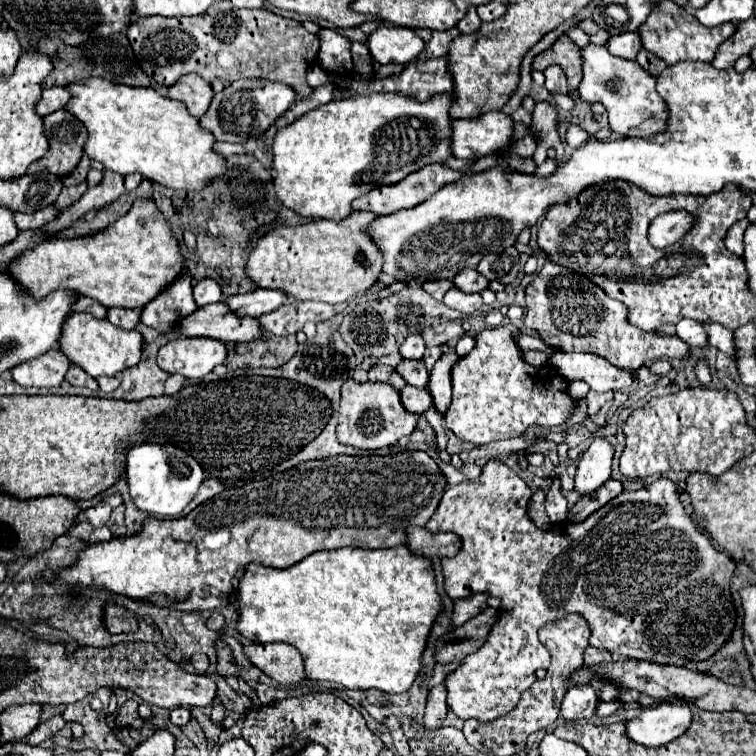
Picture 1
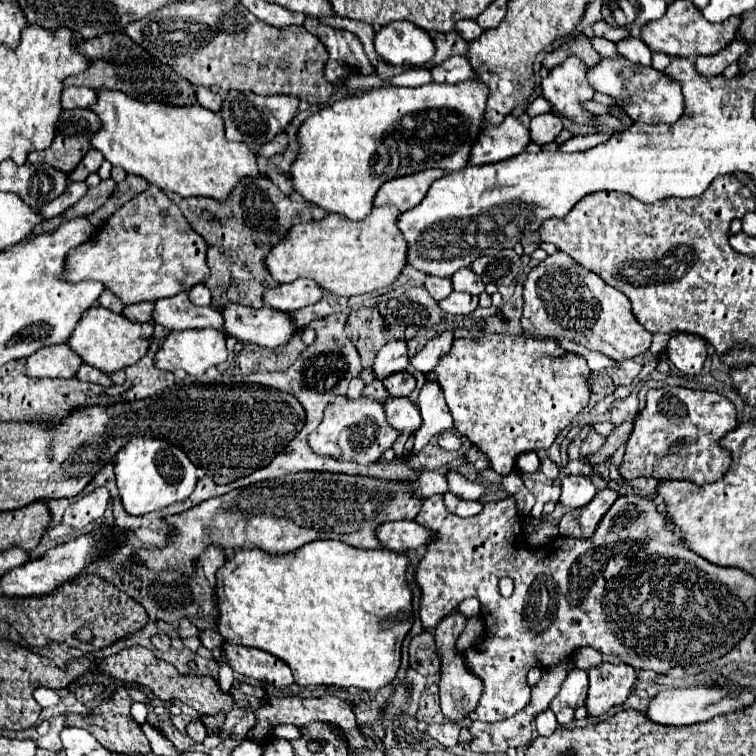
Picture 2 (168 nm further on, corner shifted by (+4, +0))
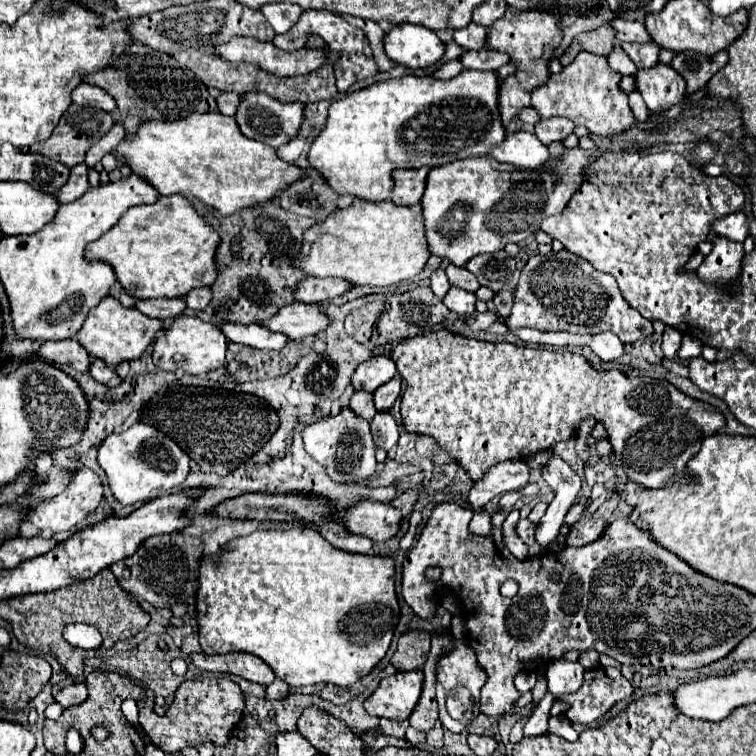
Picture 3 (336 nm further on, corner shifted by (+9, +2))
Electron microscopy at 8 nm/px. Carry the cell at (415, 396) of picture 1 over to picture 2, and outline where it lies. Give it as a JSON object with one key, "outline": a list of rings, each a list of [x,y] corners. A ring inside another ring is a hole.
{"outline":[[[396,397],[386,399],[384,401],[384,411],[386,411],[388,425],[398,429],[402,435],[414,433],[422,423],[420,411],[406,397],[404,399],[396,399]]]}

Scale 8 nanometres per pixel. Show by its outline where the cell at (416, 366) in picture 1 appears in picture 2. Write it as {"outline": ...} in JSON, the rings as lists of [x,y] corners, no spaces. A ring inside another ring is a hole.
{"outline":[[[408,371],[394,373],[392,377],[388,377],[388,381],[382,381],[382,383],[392,397],[408,397],[416,387],[416,379]]]}

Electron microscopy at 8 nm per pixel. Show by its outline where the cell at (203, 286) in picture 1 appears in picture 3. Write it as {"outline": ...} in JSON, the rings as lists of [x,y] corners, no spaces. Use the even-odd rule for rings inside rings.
{"outline":[[[201,287],[201,289],[193,289],[187,297],[185,297],[185,303],[189,309],[205,309],[207,303],[211,299],[211,289],[209,287]]]}

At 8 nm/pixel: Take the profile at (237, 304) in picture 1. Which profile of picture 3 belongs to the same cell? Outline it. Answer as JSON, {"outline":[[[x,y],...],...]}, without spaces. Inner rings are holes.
{"outline":[[[307,277],[305,281],[297,283],[295,287],[295,301],[303,301],[303,303],[325,303],[337,295],[343,295],[347,289],[351,289],[351,283],[343,281],[343,279],[315,279],[315,277]]]}

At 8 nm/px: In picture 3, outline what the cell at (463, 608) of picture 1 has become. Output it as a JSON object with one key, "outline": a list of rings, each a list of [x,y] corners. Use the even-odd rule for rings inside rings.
{"outline":[[[457,639],[455,647],[439,659],[439,671],[437,671],[437,703],[439,703],[439,721],[443,727],[447,727],[453,733],[461,733],[467,729],[467,725],[477,717],[479,709],[479,691],[485,685],[485,671],[477,665],[475,651],[463,641]]]}

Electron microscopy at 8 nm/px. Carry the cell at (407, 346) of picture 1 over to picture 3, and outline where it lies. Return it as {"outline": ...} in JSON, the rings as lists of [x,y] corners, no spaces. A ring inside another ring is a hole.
{"outline":[[[377,355],[369,361],[363,361],[353,379],[351,379],[351,385],[355,389],[365,389],[365,391],[375,391],[379,385],[387,383],[389,379],[393,379],[397,375],[397,367],[395,367],[395,361],[391,359],[391,355]]]}

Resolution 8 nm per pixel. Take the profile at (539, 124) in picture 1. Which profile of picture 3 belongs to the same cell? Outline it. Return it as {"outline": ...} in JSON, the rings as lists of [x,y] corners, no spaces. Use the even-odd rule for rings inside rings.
{"outline":[[[541,119],[535,125],[535,135],[543,145],[549,145],[553,141],[561,141],[563,137],[573,133],[573,129],[575,123],[571,123],[569,119]]]}

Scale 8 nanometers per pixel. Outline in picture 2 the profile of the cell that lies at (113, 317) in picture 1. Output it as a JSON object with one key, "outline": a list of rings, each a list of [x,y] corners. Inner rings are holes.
{"outline":[[[138,303],[138,305],[130,305],[124,309],[124,315],[136,323],[146,323],[150,321],[154,311],[154,303]]]}

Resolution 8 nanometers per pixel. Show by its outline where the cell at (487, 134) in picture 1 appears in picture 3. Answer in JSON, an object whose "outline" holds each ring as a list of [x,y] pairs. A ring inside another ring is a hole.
{"outline":[[[527,131],[507,133],[491,155],[495,155],[495,151],[497,151],[495,159],[499,163],[513,163],[527,169],[537,169],[549,159],[547,147],[539,143],[539,139],[535,139],[533,133]]]}

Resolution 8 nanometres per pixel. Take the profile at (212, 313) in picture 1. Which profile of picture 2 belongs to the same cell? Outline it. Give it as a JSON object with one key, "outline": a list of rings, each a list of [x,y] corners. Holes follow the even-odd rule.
{"outline":[[[228,305],[222,309],[228,333],[242,343],[256,343],[264,347],[280,347],[296,333],[290,313],[278,309],[252,309],[242,305]]]}

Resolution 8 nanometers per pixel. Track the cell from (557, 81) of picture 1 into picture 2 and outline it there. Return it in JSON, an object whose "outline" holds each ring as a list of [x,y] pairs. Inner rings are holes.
{"outline":[[[568,57],[568,61],[564,61],[564,65],[550,69],[548,77],[544,77],[542,83],[540,83],[542,97],[548,99],[560,115],[564,115],[566,119],[570,119],[576,125],[594,125],[594,119],[596,119],[594,113],[584,109],[584,103],[592,101],[592,97],[596,93],[586,79],[586,71],[588,71],[588,65],[584,61],[580,61],[578,57]]]}

